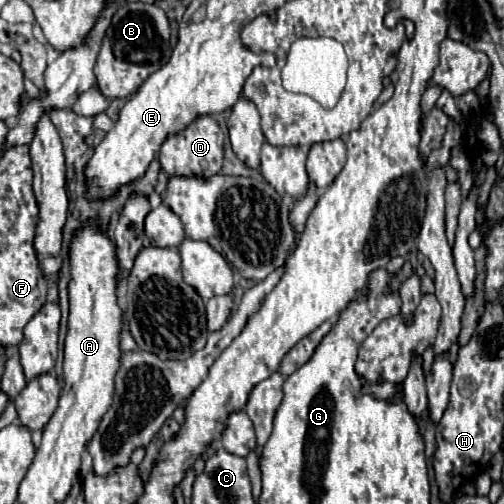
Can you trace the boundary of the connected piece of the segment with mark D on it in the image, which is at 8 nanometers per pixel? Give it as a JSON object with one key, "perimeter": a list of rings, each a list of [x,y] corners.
{"perimeter":[[[211,115],[199,117],[183,133],[167,137],[167,141],[161,145],[161,151],[157,153],[157,159],[169,177],[185,175],[185,177],[209,179],[211,175],[219,173],[223,167],[223,133],[217,121]]]}

